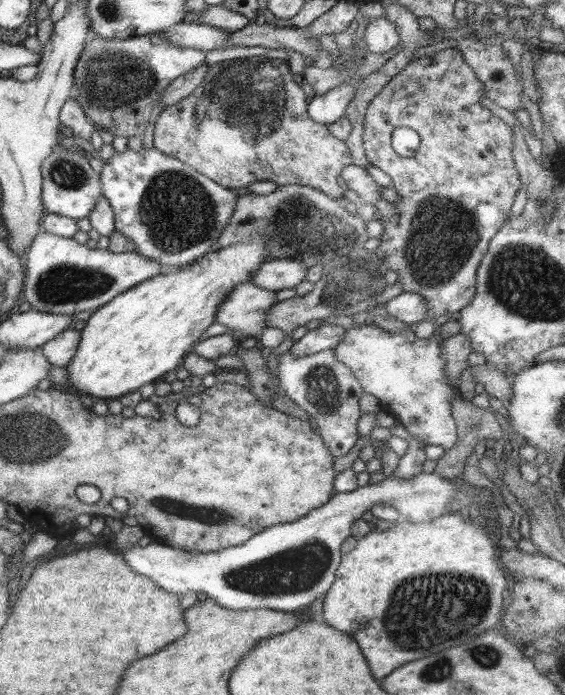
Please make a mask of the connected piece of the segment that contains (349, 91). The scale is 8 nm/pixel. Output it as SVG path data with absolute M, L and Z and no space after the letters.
M348 78L339 87L334 87L323 95L315 95L307 104L309 119L323 126L331 125L340 120L344 117L345 106L349 104L349 100L353 100L353 94L355 94L360 82L361 79Z

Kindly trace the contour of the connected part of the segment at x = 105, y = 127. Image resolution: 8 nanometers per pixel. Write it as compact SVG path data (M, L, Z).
M147 33L138 37L119 39L96 38L86 41L77 64L73 67L73 95L85 117L95 128L123 138L144 136L145 127L159 117L162 108L155 106L155 99L165 91L175 78L193 70L204 62L205 51L181 48L171 44L163 33Z

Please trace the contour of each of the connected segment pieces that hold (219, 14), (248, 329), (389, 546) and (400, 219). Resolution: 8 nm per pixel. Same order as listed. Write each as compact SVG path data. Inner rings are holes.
M206 5L204 9L195 14L185 11L185 16L181 21L214 26L230 33L239 30L249 22L248 18L242 14L227 10L221 5Z
M249 281L232 286L228 295L216 306L212 322L226 326L238 336L257 338L266 326L266 312L276 303L274 291Z
M447 512L426 523L410 523L404 518L398 518L393 521L387 530L377 532L370 530L363 538L357 539L356 542L357 544L353 546L353 550L340 558L340 563L334 573L334 581L324 594L322 614L325 624L353 636L353 640L359 644L359 650L363 652L363 656L369 664L369 670L375 678L387 676L393 668L397 668L405 662L425 658L429 654L435 654L439 650L451 648L451 646L459 646L459 644L475 638L483 630L487 630L489 626L493 626L498 622L502 613L503 599L507 591L507 579L497 567L498 548L492 546L487 534L483 531L483 526L479 528L473 520L463 518L457 512Z
M443 49L438 52L433 52L427 57L409 62L407 66L403 67L398 74L395 74L386 84L381 88L379 94L367 104L364 118L362 120L362 148L364 149L365 158L369 165L377 166L381 172L389 176L393 188L399 196L393 205L393 213L389 220L382 223L383 232L378 236L378 243L373 250L375 256L380 259L387 270L393 270L397 273L396 281L401 284L402 292L411 292L418 294L426 304L426 318L425 320L433 321L438 316L449 316L452 312L460 311L464 306L469 304L470 298L473 298L476 289L476 268L480 263L482 255L487 250L490 238L503 226L503 223L508 219L509 209L513 206L515 194L520 187L520 178L515 168L512 159L511 147L514 144L513 130L509 128L500 118L491 114L488 110L481 107L481 97L485 96L485 87L479 81L471 67L466 65L462 54L456 49ZM401 126L413 130L420 139L415 155L409 158L403 158L391 149L391 134L395 128Z

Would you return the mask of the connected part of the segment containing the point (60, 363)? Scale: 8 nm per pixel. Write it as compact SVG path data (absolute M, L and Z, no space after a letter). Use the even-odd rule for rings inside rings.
M65 328L42 345L41 355L45 356L50 366L65 368L79 346L79 339L78 331Z

